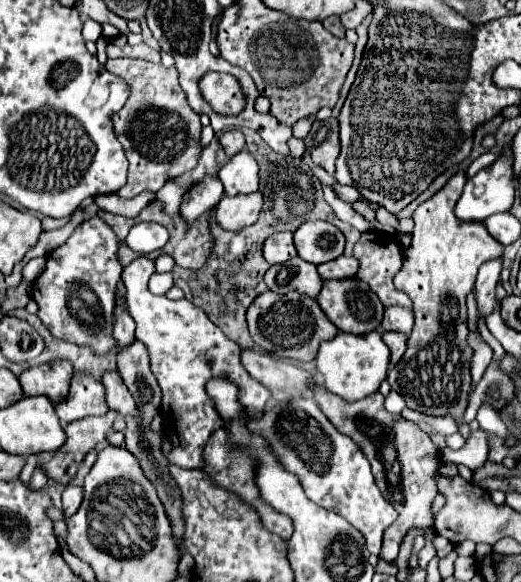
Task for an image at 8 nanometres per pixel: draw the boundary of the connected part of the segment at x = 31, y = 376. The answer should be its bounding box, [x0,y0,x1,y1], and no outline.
[19,362,71,404]

